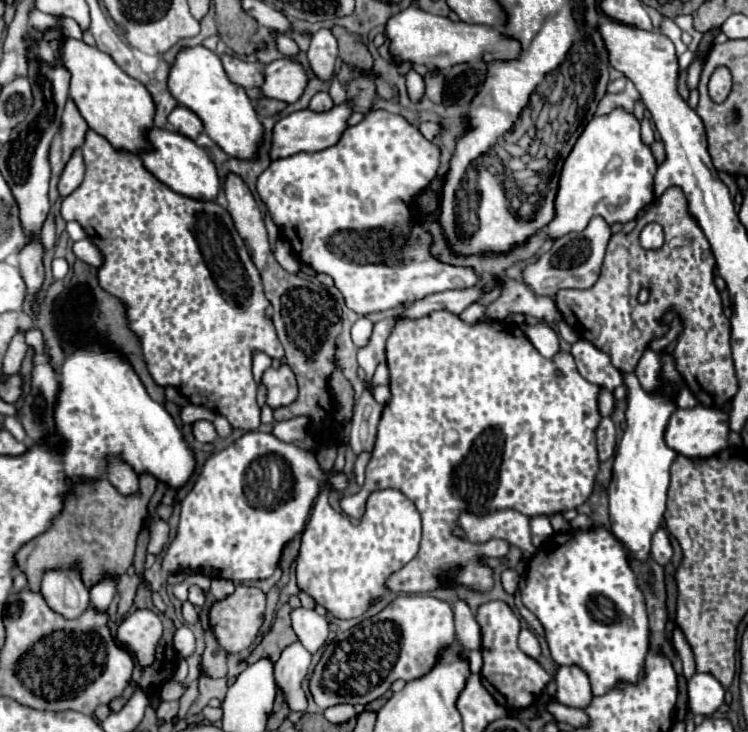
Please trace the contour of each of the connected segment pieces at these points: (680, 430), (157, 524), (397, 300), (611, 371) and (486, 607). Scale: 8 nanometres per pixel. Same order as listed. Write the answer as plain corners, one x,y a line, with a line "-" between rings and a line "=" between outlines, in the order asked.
698,405
694,409
678,409
670,417
670,423
666,429
666,443
670,449
674,449
676,453
690,457
690,459
692,457
712,457
728,447
728,431
730,431
730,427
728,427
726,413
=
152,519
150,521
150,543
148,543
148,553
154,553
154,555
158,555
162,549
164,549
164,545
166,545
166,541
168,541
168,523
166,521
162,521
162,519
=
372,109
358,125
348,127
342,133
342,137
340,137
340,141
336,145
332,145
332,147
328,147
324,151
318,151
318,153
296,153
294,157
284,157
284,159
272,161
272,165
258,177
258,195
266,203
270,215
274,215
274,223
278,225
280,235
290,243
290,247
296,253
296,257
302,263
310,265
316,273
330,275
334,279
334,285
344,295
344,301
346,301
348,309
352,309
358,315
368,315
368,313
388,311
388,309
394,309
394,307
400,307
400,305
406,305
406,303
414,303
414,301
418,301
418,299
422,299
422,297
426,297
430,293
436,293
436,291
474,287
478,283
478,279
480,279
472,267
448,265
448,263
442,263
442,261
434,259
432,253
430,253
432,235
428,233
428,229
416,217
414,199
416,199
416,195
420,191
424,191
430,185
430,181
438,173
438,167
440,167
440,147
434,145
432,141
428,141
418,131
418,127
408,123
402,115
394,115
394,113
388,113
384,109
=
580,339
572,345
572,357
576,359
576,367
586,381
592,383
592,379
596,379
596,383
600,387
606,387
606,389
612,389
612,391
618,385
622,385
622,375
610,363
610,357
606,353
598,351
586,339
=
482,603
476,611
476,621
482,631
482,685
496,699
498,705
506,709
526,709
538,701
538,695
552,679
532,657
518,649
518,633
520,633
520,617
516,617
514,609
504,603

